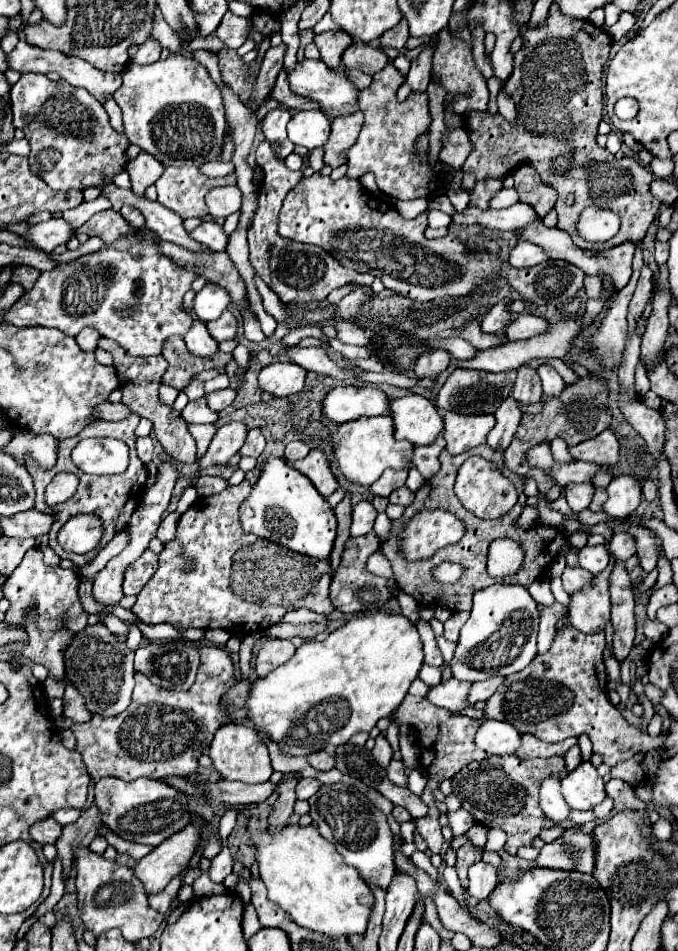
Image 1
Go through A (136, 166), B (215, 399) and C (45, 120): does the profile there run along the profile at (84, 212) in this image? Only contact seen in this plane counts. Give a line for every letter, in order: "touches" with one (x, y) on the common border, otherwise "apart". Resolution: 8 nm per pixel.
A: apart
B: apart
C: touches (107, 200)

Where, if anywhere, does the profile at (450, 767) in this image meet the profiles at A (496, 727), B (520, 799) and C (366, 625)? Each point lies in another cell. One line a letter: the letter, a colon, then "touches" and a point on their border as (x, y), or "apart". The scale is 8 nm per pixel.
A: touches (475, 741)
B: touches (469, 764)
C: touches (400, 704)

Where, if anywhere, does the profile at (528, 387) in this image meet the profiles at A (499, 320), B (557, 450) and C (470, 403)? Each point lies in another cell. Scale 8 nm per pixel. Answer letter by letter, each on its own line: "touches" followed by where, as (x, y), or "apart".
A: apart
B: apart
C: touches (514, 382)

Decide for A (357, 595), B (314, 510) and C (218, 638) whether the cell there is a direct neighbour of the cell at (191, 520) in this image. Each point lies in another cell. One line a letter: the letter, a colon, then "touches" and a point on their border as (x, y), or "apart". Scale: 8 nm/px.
A: touches (328, 593)
B: touches (270, 540)
C: touches (220, 628)

